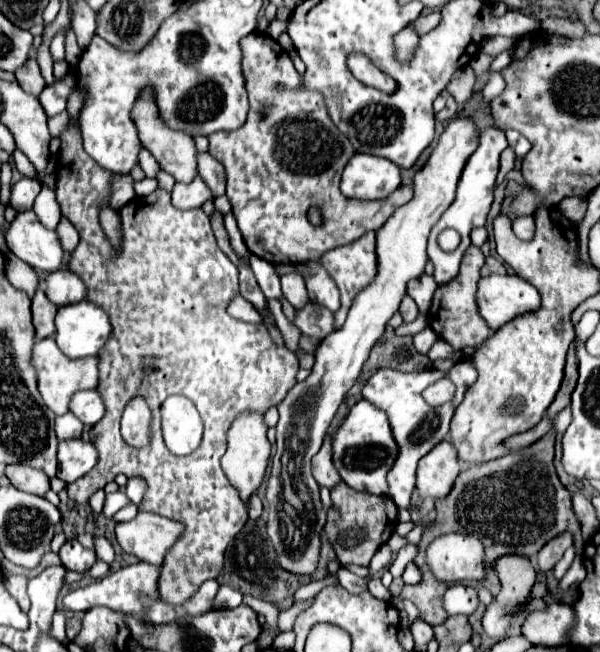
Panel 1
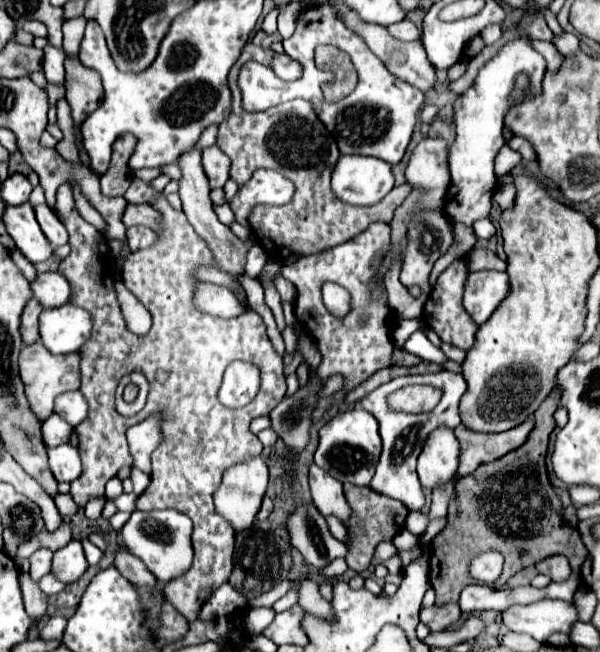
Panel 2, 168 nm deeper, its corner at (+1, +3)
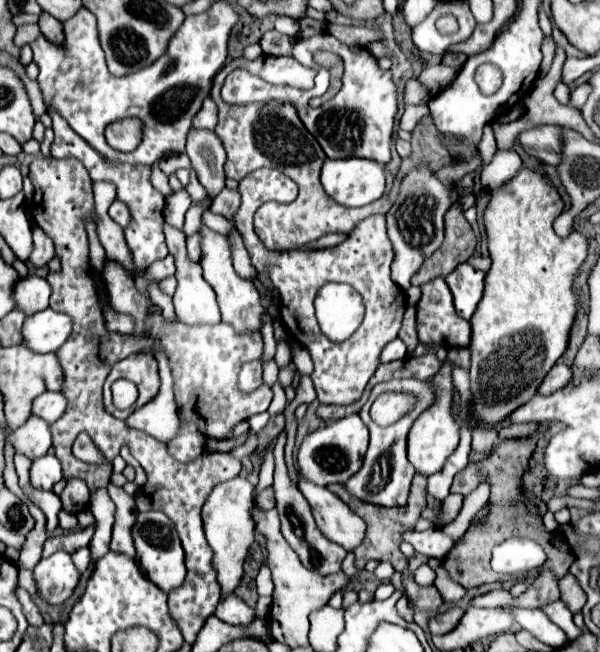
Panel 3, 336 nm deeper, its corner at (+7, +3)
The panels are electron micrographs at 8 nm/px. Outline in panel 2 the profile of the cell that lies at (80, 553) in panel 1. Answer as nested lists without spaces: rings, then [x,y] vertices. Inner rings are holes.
[[[70,541],[68,545],[64,545],[62,549],[58,549],[54,553],[54,559],[52,559],[52,575],[70,585],[74,581],[78,581],[84,571],[88,569],[88,561],[84,557],[84,551],[82,551],[82,543],[80,541]]]

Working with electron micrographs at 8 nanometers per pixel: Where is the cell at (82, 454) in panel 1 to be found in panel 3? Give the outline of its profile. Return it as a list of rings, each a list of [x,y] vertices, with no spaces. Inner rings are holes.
[[[48,451],[44,457],[34,459],[30,469],[30,481],[38,489],[52,489],[62,479],[62,463],[54,455],[54,451]]]

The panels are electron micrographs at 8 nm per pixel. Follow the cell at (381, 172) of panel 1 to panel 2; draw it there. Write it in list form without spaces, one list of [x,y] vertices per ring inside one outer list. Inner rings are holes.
[[[344,155],[332,171],[334,195],[350,205],[374,205],[394,187],[392,167],[376,157]]]

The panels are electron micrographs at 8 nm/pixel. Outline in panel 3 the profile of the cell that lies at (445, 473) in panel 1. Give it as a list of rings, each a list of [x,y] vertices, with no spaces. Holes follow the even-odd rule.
[[[444,365],[436,377],[430,381],[436,381],[436,389],[440,389],[440,405],[436,409],[428,409],[428,413],[422,413],[418,421],[412,425],[412,433],[408,435],[408,461],[414,465],[416,473],[420,475],[432,475],[438,473],[446,459],[456,451],[460,441],[460,429],[456,421],[450,415],[450,403],[452,403],[452,375],[448,365]]]

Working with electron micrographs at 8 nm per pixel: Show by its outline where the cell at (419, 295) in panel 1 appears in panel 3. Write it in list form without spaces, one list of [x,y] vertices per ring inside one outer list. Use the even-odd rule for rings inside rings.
[[[416,167],[404,177],[398,201],[394,201],[392,209],[386,215],[388,237],[394,247],[392,281],[396,281],[400,289],[406,291],[410,287],[410,277],[442,245],[444,215],[452,207],[454,201],[456,201],[456,193],[444,187],[428,167]]]

